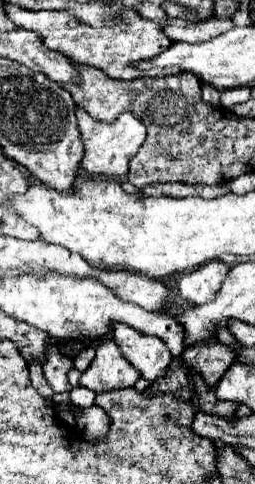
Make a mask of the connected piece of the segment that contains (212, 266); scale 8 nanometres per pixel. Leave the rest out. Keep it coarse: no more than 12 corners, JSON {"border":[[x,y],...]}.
{"border":[[209,261],[177,277],[191,303],[209,303],[229,267]]}

